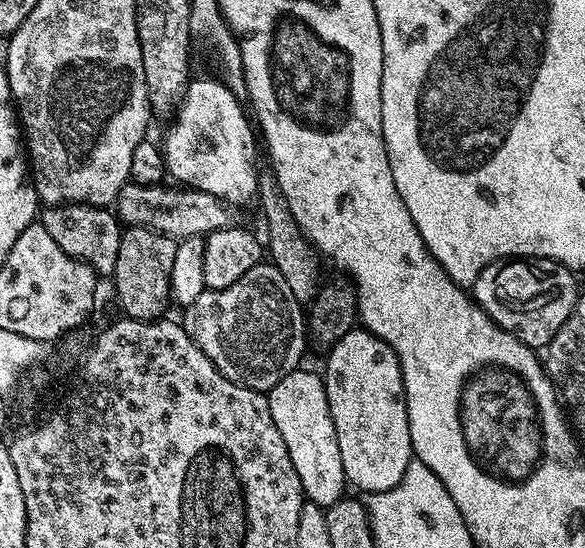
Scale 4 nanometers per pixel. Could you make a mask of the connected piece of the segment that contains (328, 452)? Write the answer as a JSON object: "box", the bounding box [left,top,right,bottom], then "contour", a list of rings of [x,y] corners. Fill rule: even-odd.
{"box":[267,368,349,508],"contour":[[[306,368],[294,370],[271,389],[267,403],[273,424],[277,424],[285,440],[285,448],[289,448],[289,456],[297,468],[306,499],[324,508],[338,502],[345,494],[343,485],[347,486],[349,481],[342,466],[326,381]]]}

